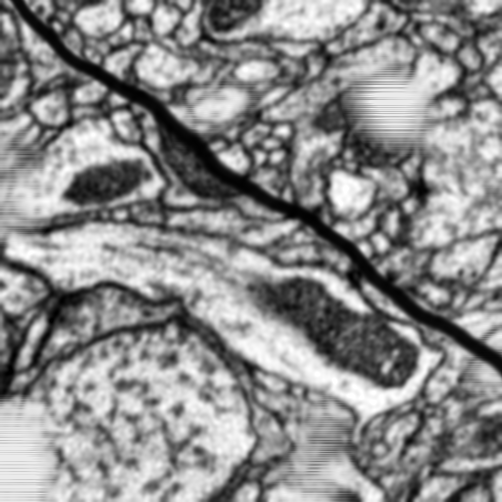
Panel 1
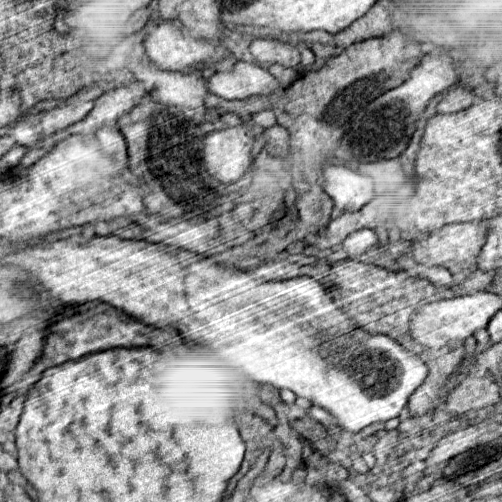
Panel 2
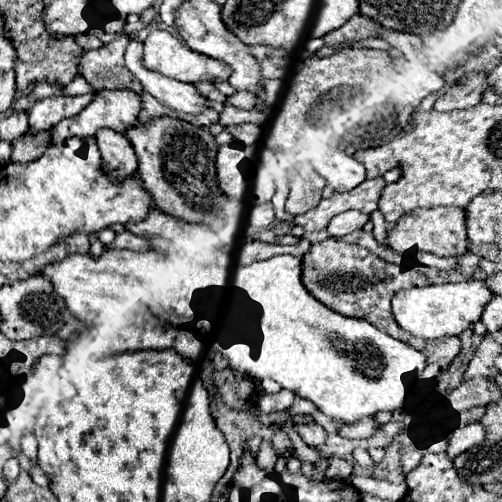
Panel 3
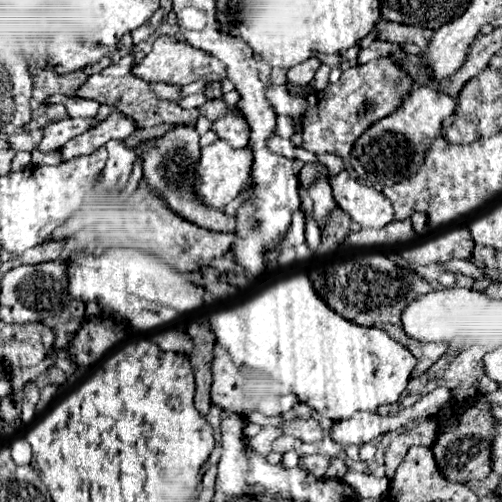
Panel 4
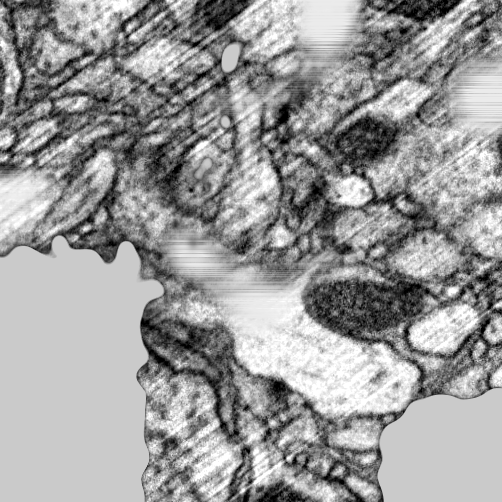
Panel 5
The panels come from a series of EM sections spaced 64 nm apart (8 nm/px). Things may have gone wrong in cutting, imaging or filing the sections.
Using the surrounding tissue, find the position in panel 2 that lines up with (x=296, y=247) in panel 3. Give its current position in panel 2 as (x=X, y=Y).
(x=313, y=268)

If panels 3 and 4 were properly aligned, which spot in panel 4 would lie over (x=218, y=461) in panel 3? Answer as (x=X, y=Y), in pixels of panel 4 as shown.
(x=201, y=446)

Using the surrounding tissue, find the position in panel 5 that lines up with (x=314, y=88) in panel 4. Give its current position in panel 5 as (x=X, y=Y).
(x=298, y=77)

